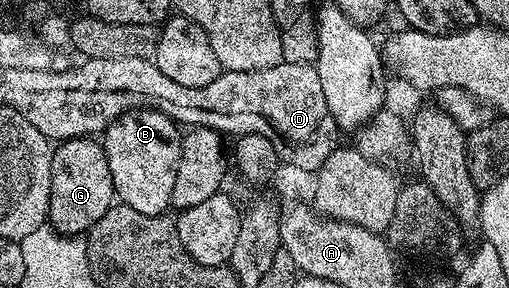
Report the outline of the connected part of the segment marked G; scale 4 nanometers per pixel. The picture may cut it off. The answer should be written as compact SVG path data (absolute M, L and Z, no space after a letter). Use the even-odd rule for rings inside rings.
M94 137L69 138L54 147L51 158L51 200L48 223L61 234L78 237L106 215L116 194L104 145Z

